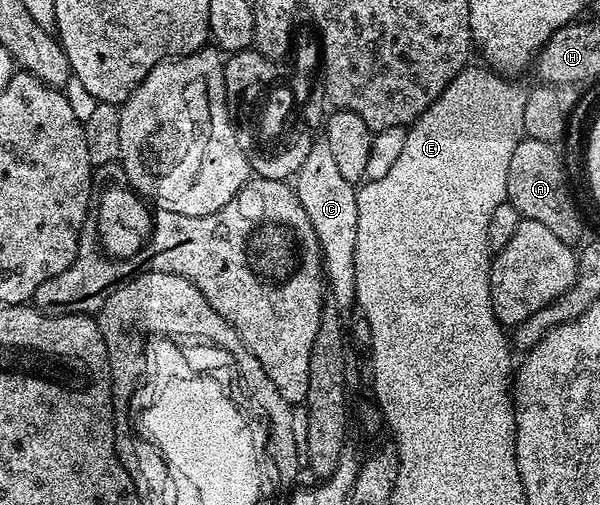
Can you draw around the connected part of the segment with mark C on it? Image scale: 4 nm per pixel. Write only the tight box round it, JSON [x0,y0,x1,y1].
[293,137,357,309]

